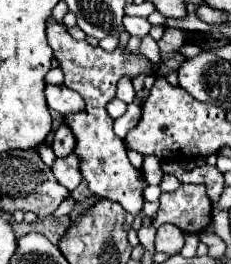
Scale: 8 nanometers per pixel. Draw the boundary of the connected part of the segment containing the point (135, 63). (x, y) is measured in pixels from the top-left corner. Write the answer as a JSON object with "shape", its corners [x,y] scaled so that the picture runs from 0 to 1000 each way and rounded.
{"shape":[[[229,64],[203,72],[203,155],[212,155],[212,178],[229,186],[229,208],[238,223],[255,231],[255,254],[273,261],[281,277],[281,322],[316,345],[333,345],[359,383],[368,383],[368,413],[342,420],[342,428],[299,428],[273,443],[273,458],[299,473],[299,489],[316,496],[325,527],[333,527],[333,557],[325,557],[325,580],[342,587],[351,602],[351,663],[359,678],[377,686],[385,701],[385,723],[437,754],[472,754],[472,761],[498,761],[515,777],[532,777],[541,799],[558,799],[567,814],[593,814],[619,784],[619,746],[610,746],[610,723],[619,723],[619,655],[602,640],[584,640],[558,602],[550,602],[550,564],[541,564],[541,542],[532,527],[515,527],[498,504],[489,504],[489,451],[472,443],[455,398],[498,367],[498,337],[506,337],[506,314],[532,299],[532,292],[602,292],[602,284],[662,284],[662,246],[654,231],[610,208],[610,201],[567,201],[550,178],[498,178],[489,193],[455,193],[437,186],[429,170],[403,178],[385,170],[377,155],[325,155],[299,125],[290,125],[290,102],[255,80],[238,80]]]}

